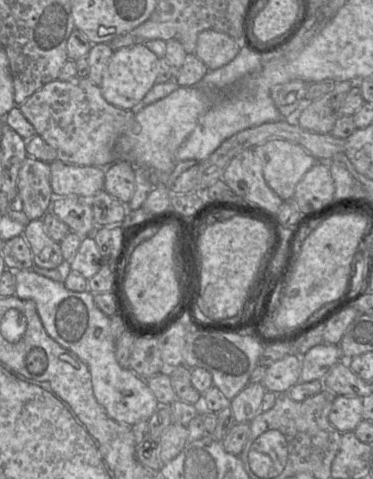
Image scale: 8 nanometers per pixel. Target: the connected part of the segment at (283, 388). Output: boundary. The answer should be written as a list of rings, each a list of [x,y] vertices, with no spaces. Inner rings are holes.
[[[287,355],[267,367],[262,384],[266,391],[287,393],[291,387],[299,383],[301,372],[301,356]]]

